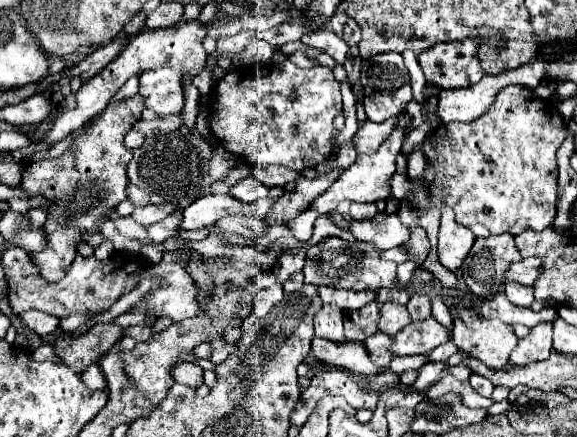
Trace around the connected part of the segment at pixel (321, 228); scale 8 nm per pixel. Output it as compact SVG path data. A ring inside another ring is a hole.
M325 214L318 217L315 221L313 235L311 239L309 239L309 243L311 243L311 245L309 246L317 245L323 237L329 235L345 239L350 243L356 241L350 232L338 228L332 221L332 218Z

